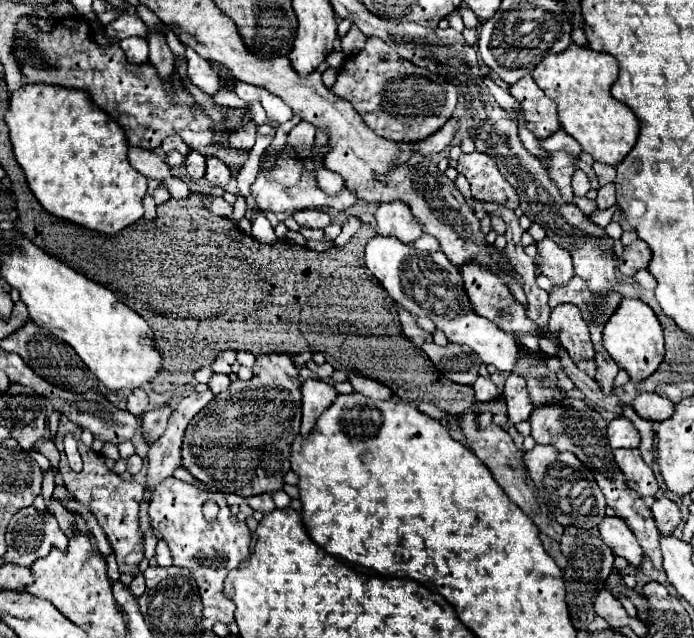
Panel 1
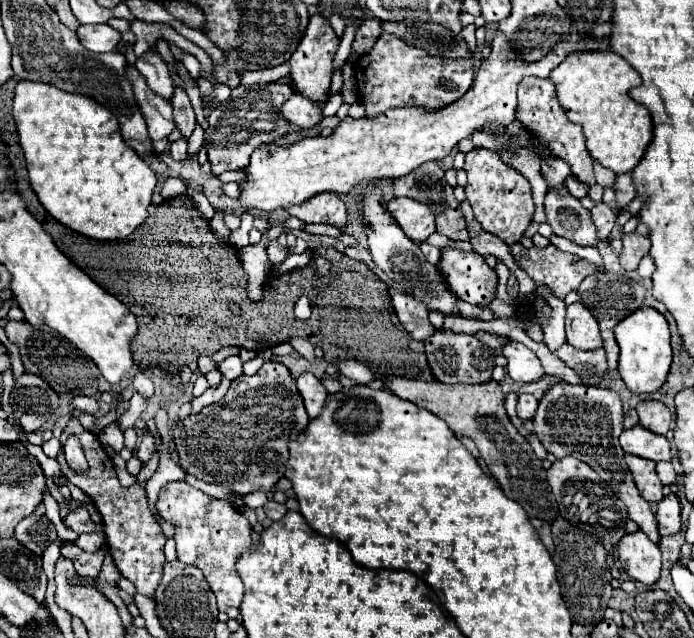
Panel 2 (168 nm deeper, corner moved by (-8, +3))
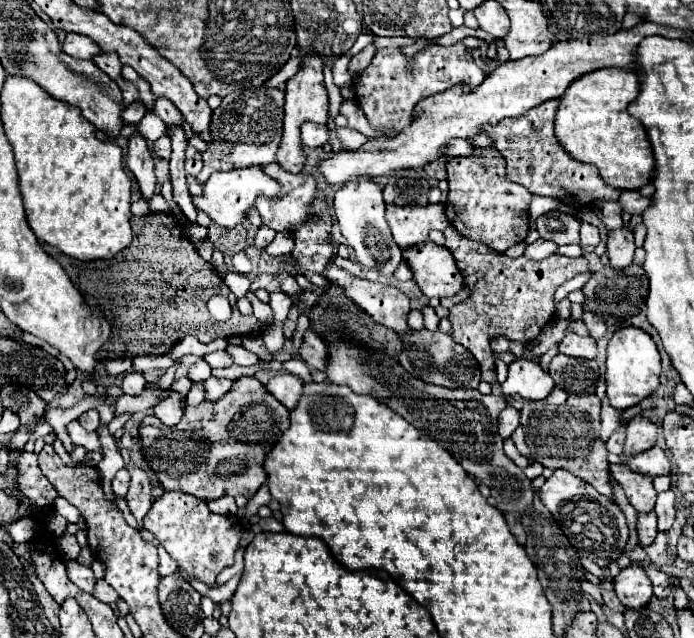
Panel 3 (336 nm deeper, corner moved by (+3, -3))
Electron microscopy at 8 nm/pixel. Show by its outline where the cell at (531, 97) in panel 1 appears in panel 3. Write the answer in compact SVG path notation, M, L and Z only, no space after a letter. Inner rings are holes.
M547 100L533 110L517 118L505 118L497 126L485 126L485 134L493 142L493 148L505 158L505 170L509 182L525 186L531 194L551 196L563 202L575 202L577 206L589 206L599 200L619 200L621 190L601 180L599 172L591 164L573 160L553 134L553 122L557 112L557 100Z

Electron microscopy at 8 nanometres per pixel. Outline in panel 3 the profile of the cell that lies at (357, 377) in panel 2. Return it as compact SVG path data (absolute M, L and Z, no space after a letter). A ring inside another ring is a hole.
M307 328L305 334L303 334L303 344L299 348L299 356L311 368L325 370L325 366L327 366L327 346L311 328Z

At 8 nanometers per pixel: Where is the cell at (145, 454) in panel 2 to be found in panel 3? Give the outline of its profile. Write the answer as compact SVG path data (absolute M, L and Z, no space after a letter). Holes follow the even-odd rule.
M133 464L125 466L131 474L131 486L129 492L125 496L127 506L131 510L131 514L135 516L138 522L138 529L144 529L142 520L143 516L149 512L151 508L151 484L149 484L149 472L141 470Z

